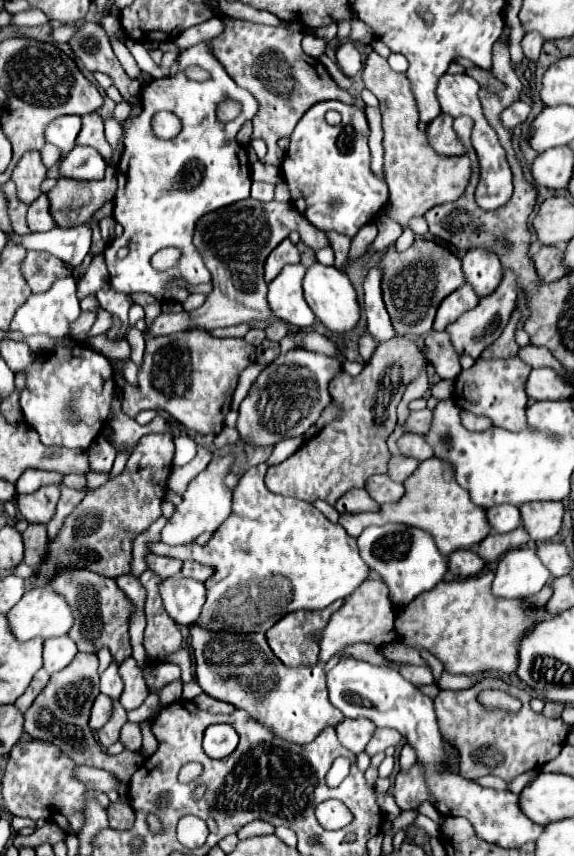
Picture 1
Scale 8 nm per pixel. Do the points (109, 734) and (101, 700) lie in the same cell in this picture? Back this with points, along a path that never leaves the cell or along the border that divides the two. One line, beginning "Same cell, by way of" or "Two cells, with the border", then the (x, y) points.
Two cells, with the border (95, 732), (98, 729), (101, 729), (112, 716), (113, 700)

